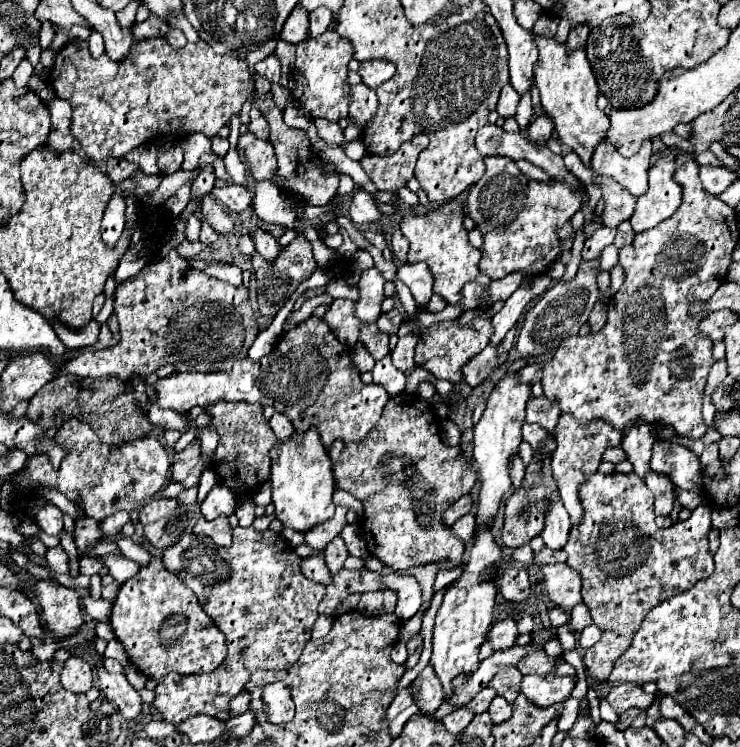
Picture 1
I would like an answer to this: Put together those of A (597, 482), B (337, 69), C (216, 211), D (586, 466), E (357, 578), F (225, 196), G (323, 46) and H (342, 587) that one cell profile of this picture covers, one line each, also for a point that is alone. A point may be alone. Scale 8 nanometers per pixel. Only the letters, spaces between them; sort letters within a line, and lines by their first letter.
A
B G
C
D
E H
F

